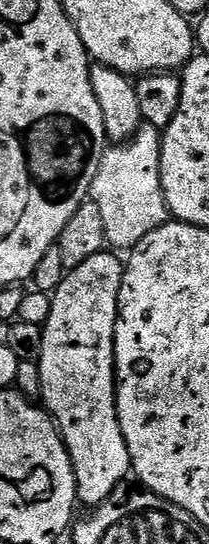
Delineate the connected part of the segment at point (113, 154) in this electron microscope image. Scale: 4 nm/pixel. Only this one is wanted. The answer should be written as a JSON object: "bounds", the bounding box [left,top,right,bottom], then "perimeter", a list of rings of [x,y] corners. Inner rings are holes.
{"bounds":[89,124,169,251],"perimeter":[[[144,124],[139,127],[139,131],[128,142],[112,145],[103,151],[103,159],[97,168],[97,176],[93,176],[89,198],[90,201],[97,204],[97,208],[101,212],[105,224],[107,246],[116,251],[130,251],[141,240],[145,240],[145,236],[149,236],[149,232],[161,228],[169,220],[167,201],[161,188],[162,147],[163,135],[161,131],[156,126]]]}

